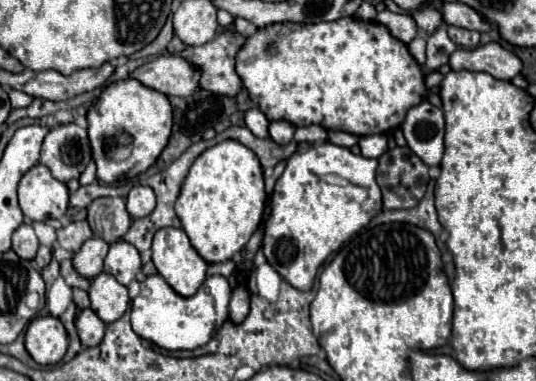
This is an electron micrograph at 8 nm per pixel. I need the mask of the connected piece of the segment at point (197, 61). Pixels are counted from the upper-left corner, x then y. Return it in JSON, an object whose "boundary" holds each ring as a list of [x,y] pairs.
{"boundary":[[[229,27],[201,47],[185,47],[179,51],[179,57],[201,71],[199,89],[235,97],[243,89],[243,81],[235,71],[235,55],[243,45],[245,37]]]}

